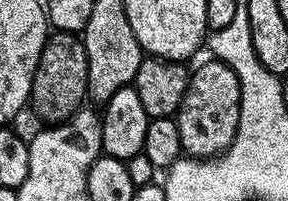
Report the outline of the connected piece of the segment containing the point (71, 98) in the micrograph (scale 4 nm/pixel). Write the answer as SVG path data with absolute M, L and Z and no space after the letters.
M54 32L45 40L39 55L37 70L33 76L31 101L46 122L60 123L73 116L86 104L89 93L87 75L87 51L84 40L76 33Z

